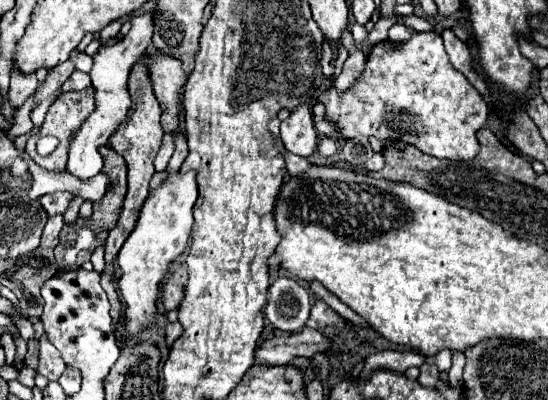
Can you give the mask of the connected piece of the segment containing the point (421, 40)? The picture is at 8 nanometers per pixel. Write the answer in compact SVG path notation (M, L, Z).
M414 32L406 42L382 40L378 42L366 58L364 72L352 86L344 92L338 92L334 86L322 90L316 98L326 106L326 120L336 126L340 138L348 140L354 136L374 136L382 142L400 140L404 144L412 144L420 148L420 152L434 158L448 160L470 160L478 154L480 144L476 140L476 132L488 120L488 106L480 94L476 94L474 86L460 74L448 60L446 50L442 46L442 36L438 32Z

